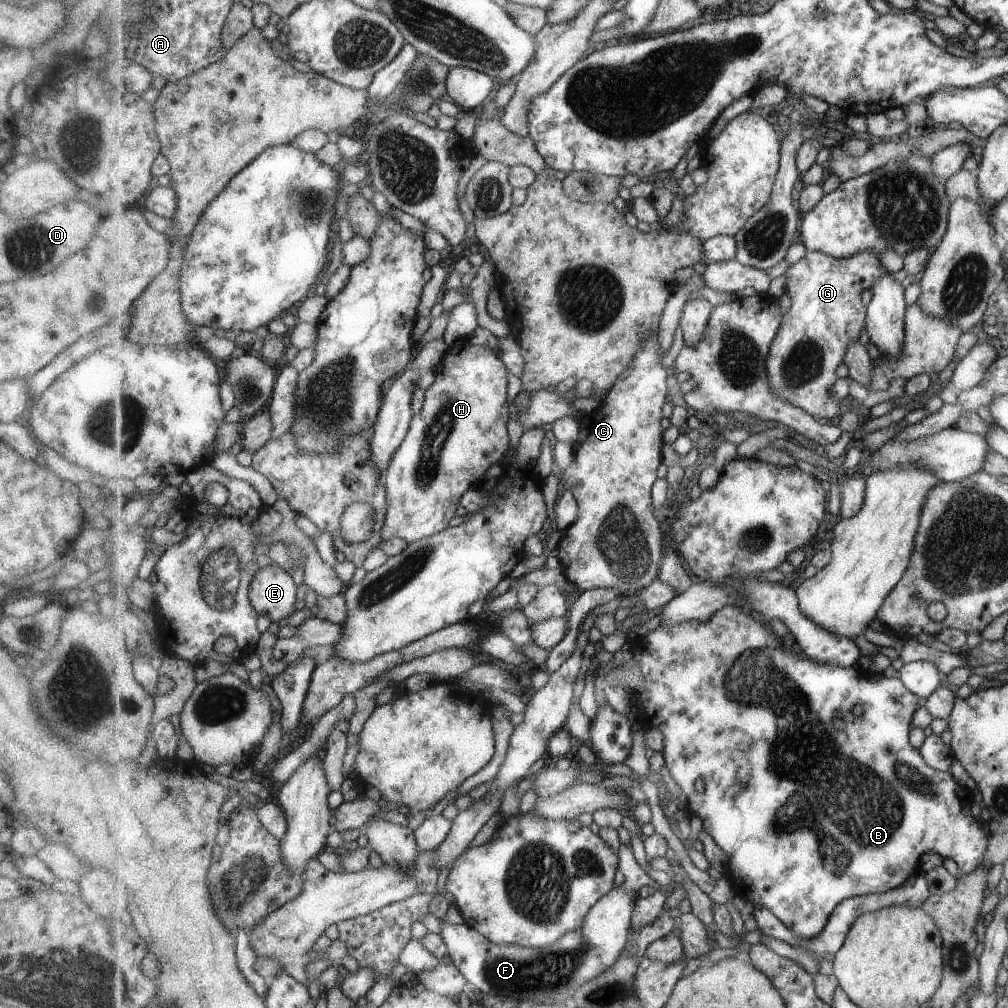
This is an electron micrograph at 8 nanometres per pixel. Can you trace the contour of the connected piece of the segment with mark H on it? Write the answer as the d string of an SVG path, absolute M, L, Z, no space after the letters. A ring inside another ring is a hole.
M468 343L455 354L453 350L447 351L436 374L436 380L425 390L423 408L414 413L410 432L384 473L389 508L380 532L382 540L403 538L412 543L445 530L459 510L461 496L469 488L483 485L487 470L495 464L501 464L507 452L515 452L507 432L511 414L507 392L509 372L497 350Z

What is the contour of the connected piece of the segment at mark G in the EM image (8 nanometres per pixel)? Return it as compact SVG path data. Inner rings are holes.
M809 251L798 263L786 270L785 294L791 298L791 308L783 317L782 328L771 345L770 357L766 362L767 386L776 395L793 406L806 410L816 419L842 418L843 402L840 398L831 396L831 388L839 380L837 368L844 364L847 349L851 343L856 343L861 338L861 332L865 328L867 306L861 300L861 292L871 290L884 273L887 273L887 269L873 251L863 251L848 259L838 259L821 251Z

